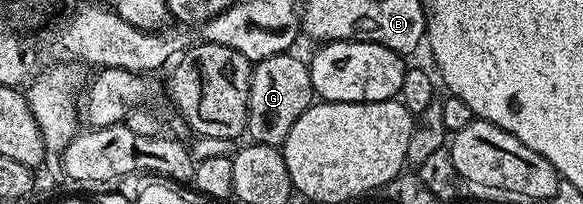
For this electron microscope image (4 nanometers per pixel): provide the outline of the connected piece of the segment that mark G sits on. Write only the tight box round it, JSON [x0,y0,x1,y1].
[247,52,314,147]

